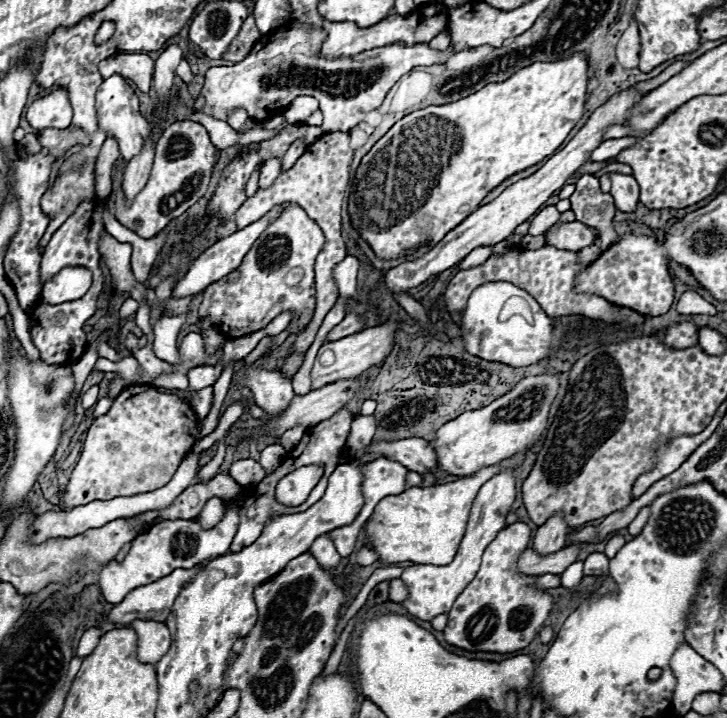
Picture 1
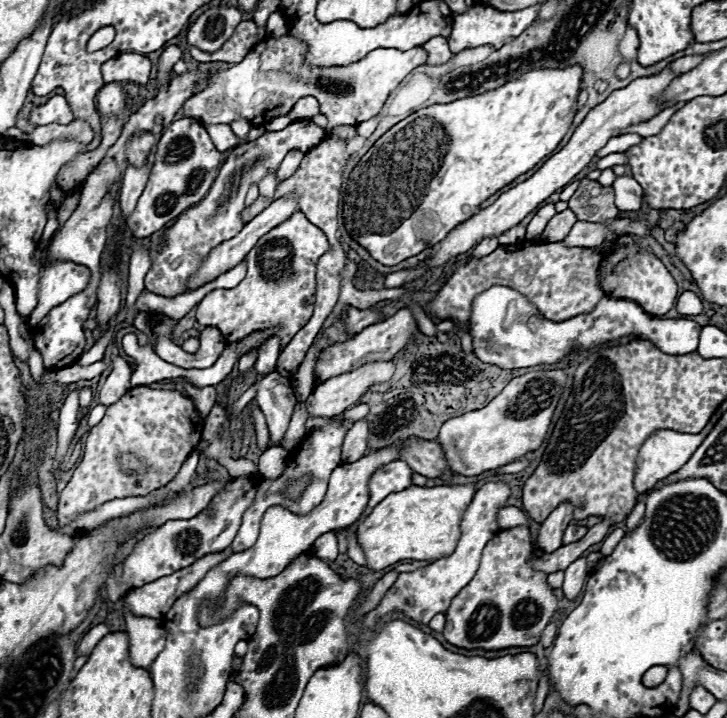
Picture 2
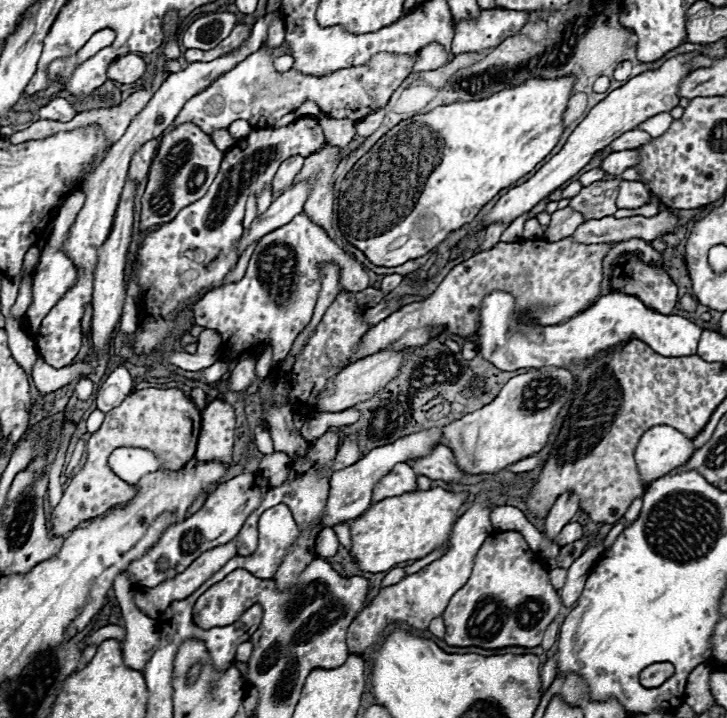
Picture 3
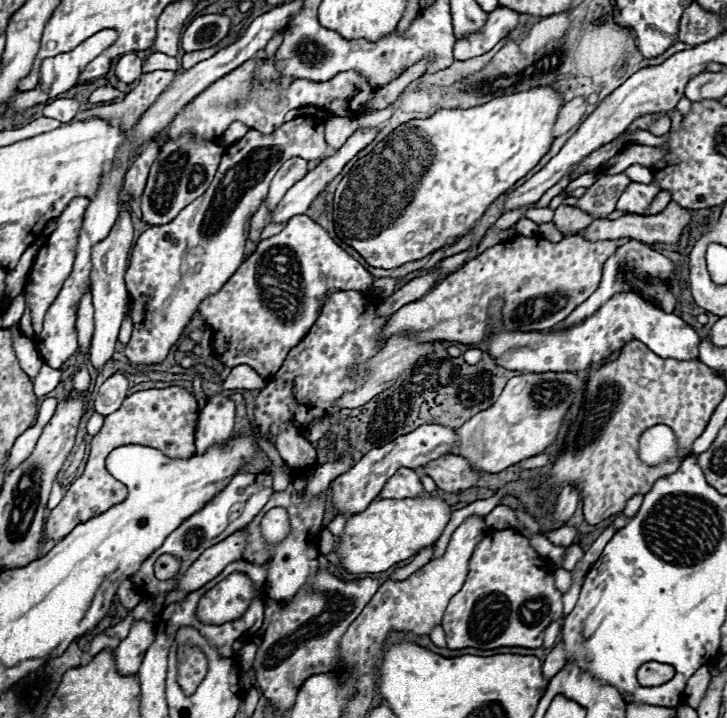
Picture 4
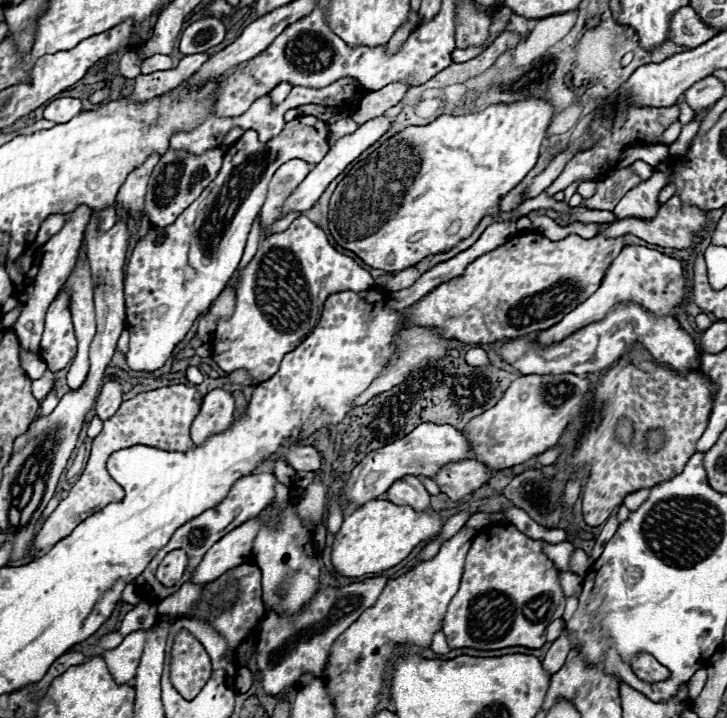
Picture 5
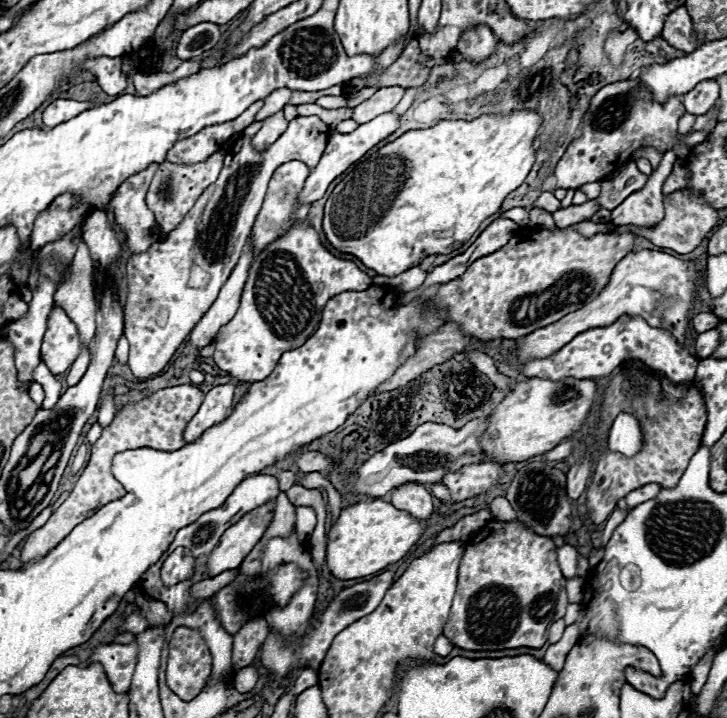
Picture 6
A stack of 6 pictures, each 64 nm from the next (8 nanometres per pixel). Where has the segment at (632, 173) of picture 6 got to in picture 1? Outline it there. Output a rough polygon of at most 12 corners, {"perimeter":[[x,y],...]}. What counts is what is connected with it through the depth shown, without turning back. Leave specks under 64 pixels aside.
{"perimeter":[[592,174],[578,178],[570,204],[578,222],[600,232],[602,250],[618,240],[616,206]]}

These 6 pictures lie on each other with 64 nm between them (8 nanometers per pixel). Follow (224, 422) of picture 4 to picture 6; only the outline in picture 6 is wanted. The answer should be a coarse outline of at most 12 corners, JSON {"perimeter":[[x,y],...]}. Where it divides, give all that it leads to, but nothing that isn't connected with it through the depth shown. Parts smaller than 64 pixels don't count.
{"perimeter":[[294,224],[252,262],[216,336],[230,382],[184,430],[232,412],[238,382],[264,380],[316,332],[324,304],[372,280]]}

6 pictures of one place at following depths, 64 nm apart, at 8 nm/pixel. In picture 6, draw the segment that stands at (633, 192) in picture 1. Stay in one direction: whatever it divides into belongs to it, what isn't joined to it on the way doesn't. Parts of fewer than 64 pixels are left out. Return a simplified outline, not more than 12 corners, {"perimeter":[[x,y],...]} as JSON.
{"perimeter":[[668,150],[646,186],[612,210],[612,224],[654,228],[664,218],[662,184],[676,152]]}

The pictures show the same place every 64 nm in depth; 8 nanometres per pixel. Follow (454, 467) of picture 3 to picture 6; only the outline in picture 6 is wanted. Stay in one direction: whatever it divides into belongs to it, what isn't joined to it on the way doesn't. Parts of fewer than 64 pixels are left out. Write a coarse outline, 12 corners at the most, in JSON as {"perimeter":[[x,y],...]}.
{"perimeter":[[482,462],[444,476],[454,502],[488,492],[502,464]]}

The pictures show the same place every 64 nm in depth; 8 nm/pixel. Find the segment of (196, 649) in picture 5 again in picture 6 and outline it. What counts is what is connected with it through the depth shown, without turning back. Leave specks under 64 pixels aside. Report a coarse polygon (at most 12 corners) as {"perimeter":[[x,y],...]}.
{"perimeter":[[200,630],[170,640],[166,684],[182,700],[200,694],[212,654]]}

